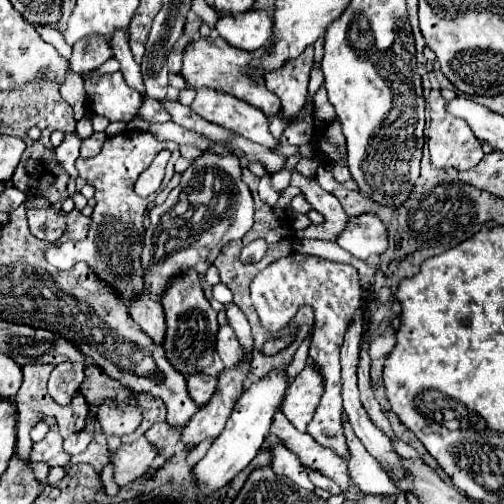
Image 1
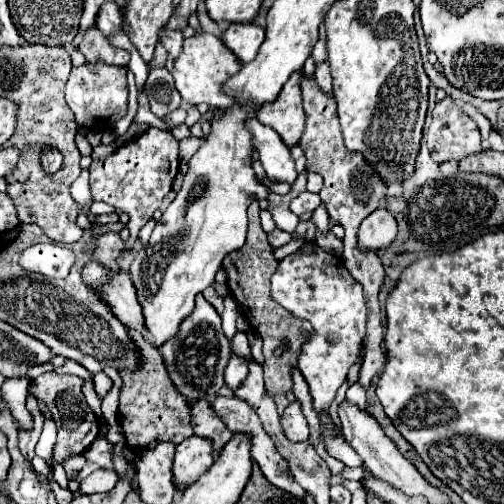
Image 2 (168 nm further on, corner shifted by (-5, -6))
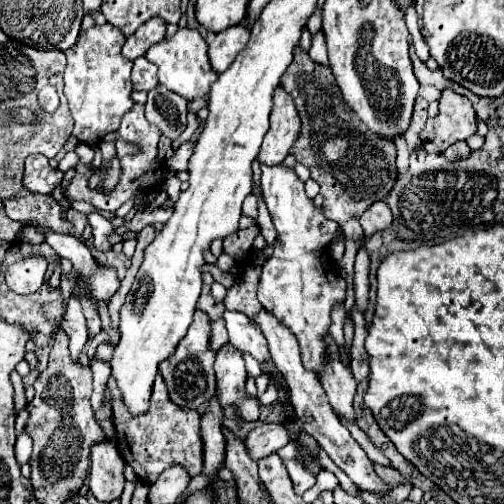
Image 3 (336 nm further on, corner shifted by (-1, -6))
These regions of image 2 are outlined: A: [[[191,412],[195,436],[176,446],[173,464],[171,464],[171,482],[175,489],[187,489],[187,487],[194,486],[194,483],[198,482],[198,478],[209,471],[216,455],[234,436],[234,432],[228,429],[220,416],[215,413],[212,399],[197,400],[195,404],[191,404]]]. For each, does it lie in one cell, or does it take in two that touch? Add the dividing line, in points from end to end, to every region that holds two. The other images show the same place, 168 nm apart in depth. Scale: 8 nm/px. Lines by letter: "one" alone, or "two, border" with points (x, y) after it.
A: two, border (195, 436), (199, 435), (207, 438), (210, 441), (212, 450), (216, 454)

